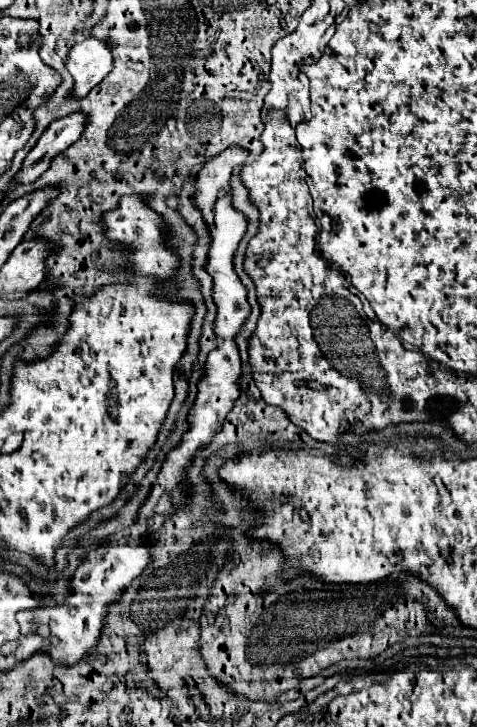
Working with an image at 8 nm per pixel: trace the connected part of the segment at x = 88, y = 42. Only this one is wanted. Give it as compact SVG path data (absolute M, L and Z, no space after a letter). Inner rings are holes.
M87 37L83 43L77 43L69 53L67 69L75 79L73 97L85 97L113 69L113 55L109 43L97 37Z

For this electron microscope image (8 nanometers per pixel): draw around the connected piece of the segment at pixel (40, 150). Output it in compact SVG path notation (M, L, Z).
M81 111L55 119L45 129L45 133L37 141L37 145L31 149L31 153L27 155L17 181L31 183L41 173L45 173L45 169L49 169L53 157L57 157L57 153L63 153L69 145L73 145L81 137L85 125L87 125L87 115Z

